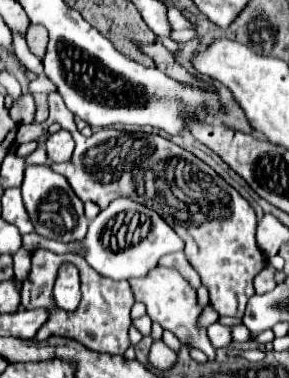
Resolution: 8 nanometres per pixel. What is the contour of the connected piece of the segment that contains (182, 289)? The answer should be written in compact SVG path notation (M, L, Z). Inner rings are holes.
M155 267L151 269L145 277L141 279L133 279L129 281L133 287L133 295L135 301L143 301L147 305L147 315L157 321L163 329L169 329L175 333L175 337L183 343L183 345L193 345L197 349L201 349L209 361L215 361L215 347L211 345L211 341L207 339L205 329L197 329L197 317L201 313L201 307L197 305L197 295L195 289L191 289L191 285L175 271L169 267Z

